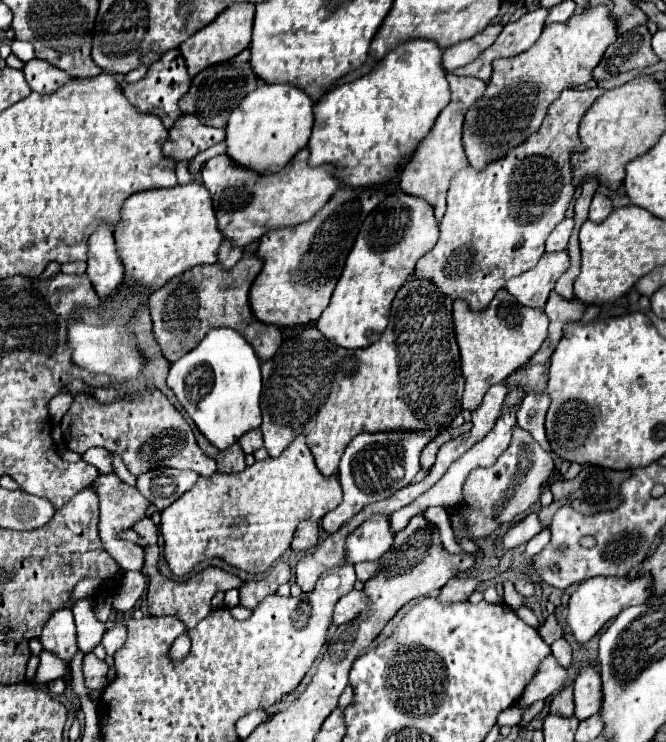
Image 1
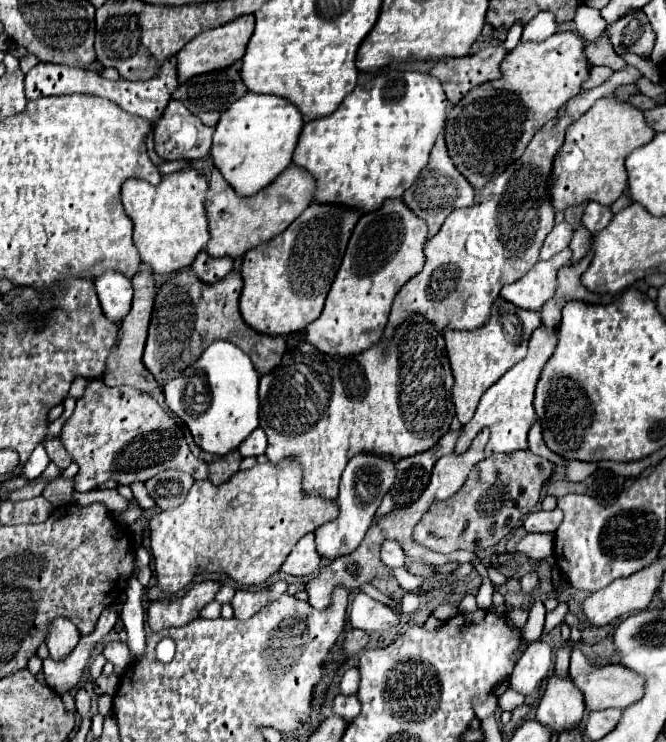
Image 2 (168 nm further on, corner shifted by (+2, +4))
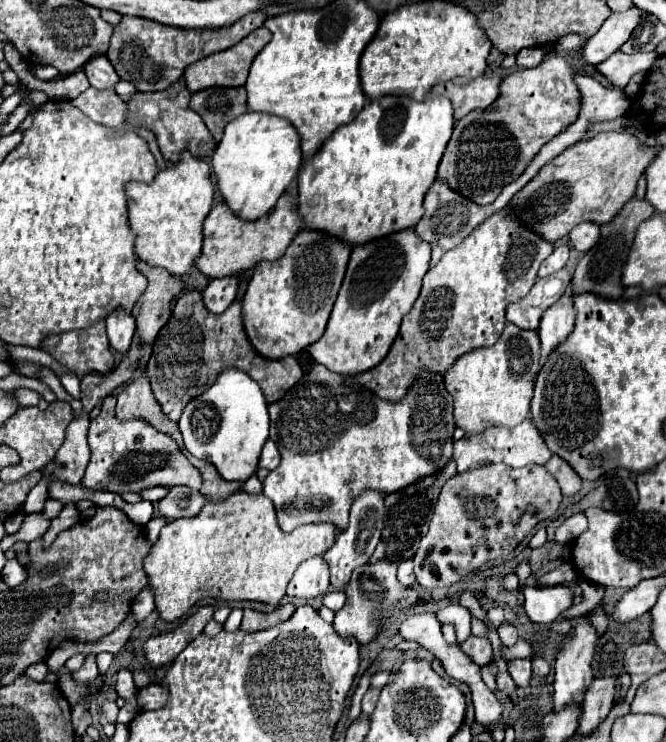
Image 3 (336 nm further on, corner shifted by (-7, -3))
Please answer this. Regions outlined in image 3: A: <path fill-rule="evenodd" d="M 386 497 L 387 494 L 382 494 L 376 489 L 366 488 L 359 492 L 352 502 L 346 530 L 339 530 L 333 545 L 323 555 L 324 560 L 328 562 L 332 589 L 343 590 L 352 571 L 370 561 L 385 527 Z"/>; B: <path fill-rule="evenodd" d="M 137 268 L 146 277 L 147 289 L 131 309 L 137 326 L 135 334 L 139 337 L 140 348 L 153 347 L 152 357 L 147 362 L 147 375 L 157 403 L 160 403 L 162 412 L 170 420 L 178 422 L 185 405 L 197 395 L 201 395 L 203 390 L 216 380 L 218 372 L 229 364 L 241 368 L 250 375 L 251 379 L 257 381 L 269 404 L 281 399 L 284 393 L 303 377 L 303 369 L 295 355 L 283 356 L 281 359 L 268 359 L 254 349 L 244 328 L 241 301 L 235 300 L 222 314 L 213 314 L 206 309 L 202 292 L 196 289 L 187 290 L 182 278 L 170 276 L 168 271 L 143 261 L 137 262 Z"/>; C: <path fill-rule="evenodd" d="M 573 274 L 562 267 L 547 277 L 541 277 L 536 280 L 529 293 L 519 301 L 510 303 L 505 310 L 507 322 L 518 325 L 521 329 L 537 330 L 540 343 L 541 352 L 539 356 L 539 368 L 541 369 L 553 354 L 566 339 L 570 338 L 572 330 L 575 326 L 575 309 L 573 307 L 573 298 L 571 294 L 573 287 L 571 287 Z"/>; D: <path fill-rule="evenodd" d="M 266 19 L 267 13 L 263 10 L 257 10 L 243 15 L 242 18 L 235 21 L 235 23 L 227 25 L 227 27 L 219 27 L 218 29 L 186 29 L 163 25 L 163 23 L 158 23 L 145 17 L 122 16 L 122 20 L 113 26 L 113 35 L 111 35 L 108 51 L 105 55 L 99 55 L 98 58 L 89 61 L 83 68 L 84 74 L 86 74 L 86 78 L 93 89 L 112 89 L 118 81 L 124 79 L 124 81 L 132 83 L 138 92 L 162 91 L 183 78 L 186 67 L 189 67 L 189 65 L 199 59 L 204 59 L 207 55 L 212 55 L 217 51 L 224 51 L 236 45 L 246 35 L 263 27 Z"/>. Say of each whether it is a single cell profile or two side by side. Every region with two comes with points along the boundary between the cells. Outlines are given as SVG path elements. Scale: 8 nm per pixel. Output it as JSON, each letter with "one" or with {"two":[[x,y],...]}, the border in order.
{"A":"one","B":{"two":[[185,288],[173,302],[170,311],[171,315],[157,333],[152,346]]},"C":{"two":[[570,286],[541,315],[537,329]]},"D":{"two":[[105,55],[112,67],[120,79]]}}

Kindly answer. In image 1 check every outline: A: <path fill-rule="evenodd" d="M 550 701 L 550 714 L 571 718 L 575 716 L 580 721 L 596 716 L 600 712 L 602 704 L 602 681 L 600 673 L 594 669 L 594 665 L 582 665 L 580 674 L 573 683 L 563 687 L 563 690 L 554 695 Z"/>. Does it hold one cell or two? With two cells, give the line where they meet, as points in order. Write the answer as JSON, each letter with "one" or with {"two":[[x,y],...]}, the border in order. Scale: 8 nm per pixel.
{"A":{"two":[[573,683],[572,699],[574,715]]}}

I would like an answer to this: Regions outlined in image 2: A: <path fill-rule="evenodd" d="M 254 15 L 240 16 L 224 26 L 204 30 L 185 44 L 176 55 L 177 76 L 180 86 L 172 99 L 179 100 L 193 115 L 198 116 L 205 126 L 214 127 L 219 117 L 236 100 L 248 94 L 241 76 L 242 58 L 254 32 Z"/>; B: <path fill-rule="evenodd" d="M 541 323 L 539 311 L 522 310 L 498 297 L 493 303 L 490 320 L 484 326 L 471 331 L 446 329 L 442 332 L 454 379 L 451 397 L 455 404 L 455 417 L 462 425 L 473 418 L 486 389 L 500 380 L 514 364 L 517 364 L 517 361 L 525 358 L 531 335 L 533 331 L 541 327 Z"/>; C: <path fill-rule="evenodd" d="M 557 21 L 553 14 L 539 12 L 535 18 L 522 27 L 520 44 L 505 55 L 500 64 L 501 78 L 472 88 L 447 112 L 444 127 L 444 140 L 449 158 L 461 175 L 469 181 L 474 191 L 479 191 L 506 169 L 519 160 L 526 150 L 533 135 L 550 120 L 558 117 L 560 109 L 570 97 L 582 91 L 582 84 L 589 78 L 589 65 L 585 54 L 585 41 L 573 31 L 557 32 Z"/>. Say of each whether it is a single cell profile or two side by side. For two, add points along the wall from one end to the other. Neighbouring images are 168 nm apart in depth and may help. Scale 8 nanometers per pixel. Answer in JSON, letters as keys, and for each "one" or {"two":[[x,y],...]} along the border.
{"A":{"two":[[241,61],[237,60],[227,67],[194,75],[180,83]]},"B":"one","C":{"two":[[557,32],[542,41],[521,41]]}}

